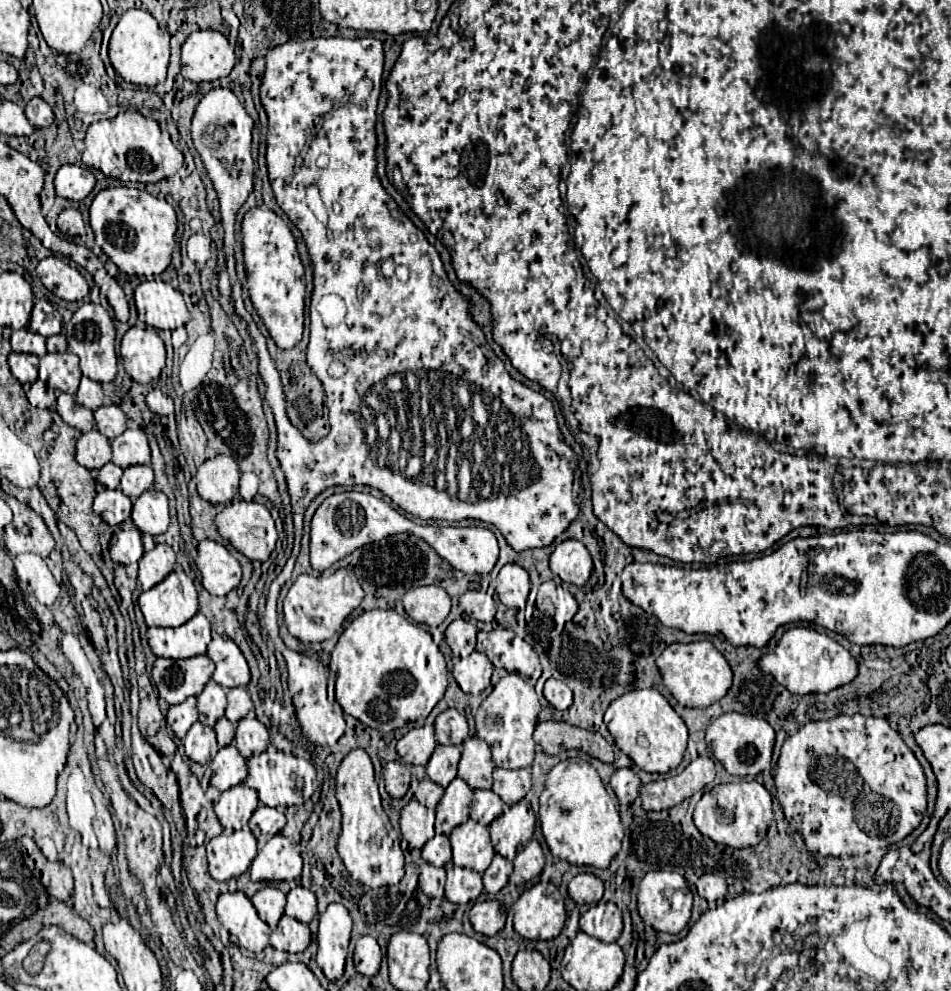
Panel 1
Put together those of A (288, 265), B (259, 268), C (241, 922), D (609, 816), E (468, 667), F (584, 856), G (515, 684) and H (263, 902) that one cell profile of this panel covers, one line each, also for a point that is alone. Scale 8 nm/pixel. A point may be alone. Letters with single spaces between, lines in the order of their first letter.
A B
C
D F
E
G
H

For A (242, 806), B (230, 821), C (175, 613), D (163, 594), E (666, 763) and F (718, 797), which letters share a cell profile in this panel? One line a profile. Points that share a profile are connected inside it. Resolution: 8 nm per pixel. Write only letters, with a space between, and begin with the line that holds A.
A B
C D
E
F

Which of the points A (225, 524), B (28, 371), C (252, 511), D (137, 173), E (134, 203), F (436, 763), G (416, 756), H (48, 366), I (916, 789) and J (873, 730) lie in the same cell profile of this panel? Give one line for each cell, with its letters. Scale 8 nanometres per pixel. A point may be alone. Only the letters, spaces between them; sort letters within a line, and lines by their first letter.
A C
B
D
E
F
G
H
I J

